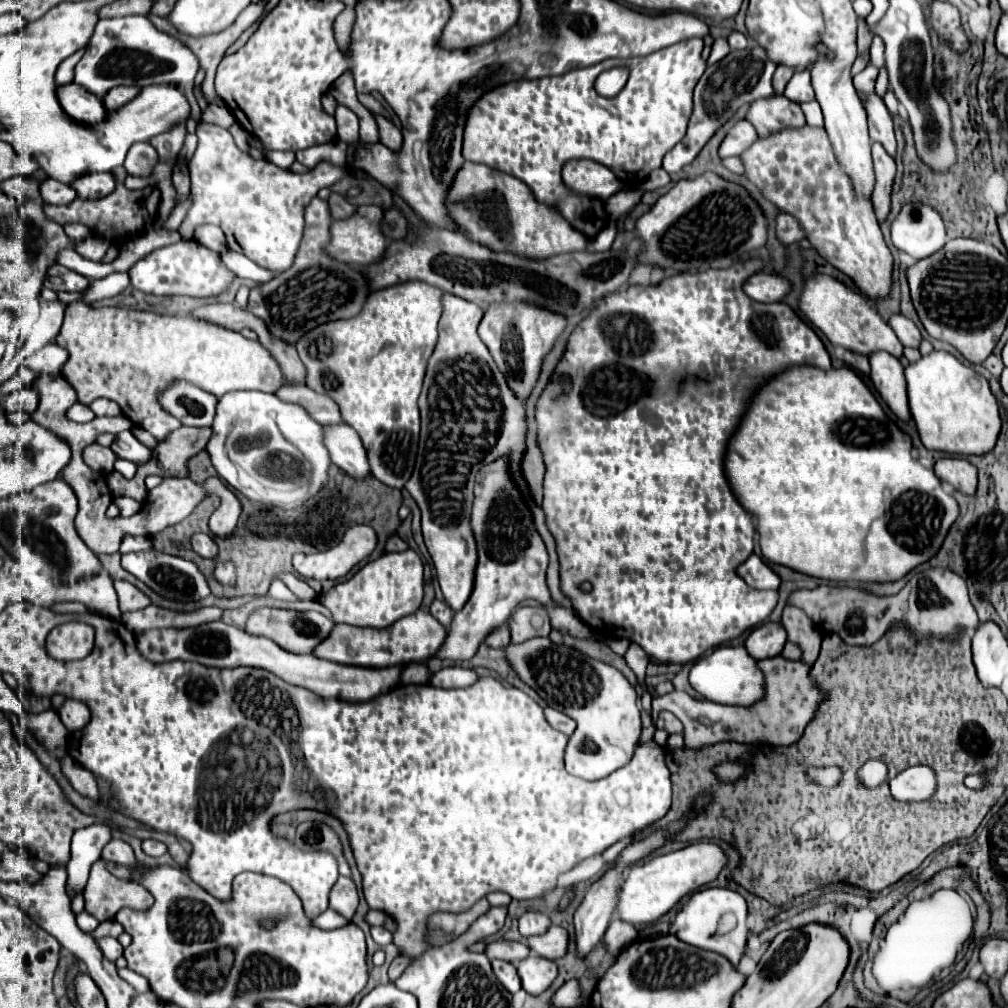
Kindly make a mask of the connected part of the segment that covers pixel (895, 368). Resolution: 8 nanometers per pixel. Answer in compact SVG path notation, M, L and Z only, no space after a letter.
M874 352L874 356L870 356L870 366L874 388L888 404L888 408L904 422L912 420L906 396L904 366L900 364L900 360L890 356L888 352Z

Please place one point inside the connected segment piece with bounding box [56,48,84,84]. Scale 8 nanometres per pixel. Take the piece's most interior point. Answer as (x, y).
(65, 74)

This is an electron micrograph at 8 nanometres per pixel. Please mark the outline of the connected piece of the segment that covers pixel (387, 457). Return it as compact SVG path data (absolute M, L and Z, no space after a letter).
M404 282L376 290L366 298L360 314L354 318L320 324L296 342L298 356L306 366L306 384L318 394L332 396L340 408L342 420L360 434L372 474L390 488L404 488L414 468L416 442L420 432L418 394L422 388L426 362L438 338L436 326L442 314L440 296L442 290L426 282Z

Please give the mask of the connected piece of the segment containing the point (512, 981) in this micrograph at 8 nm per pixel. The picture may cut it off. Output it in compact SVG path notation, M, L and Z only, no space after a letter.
M492 960L492 968L508 992L516 994L520 990L520 980L518 980L518 972L516 972L514 964L504 962L504 960Z

